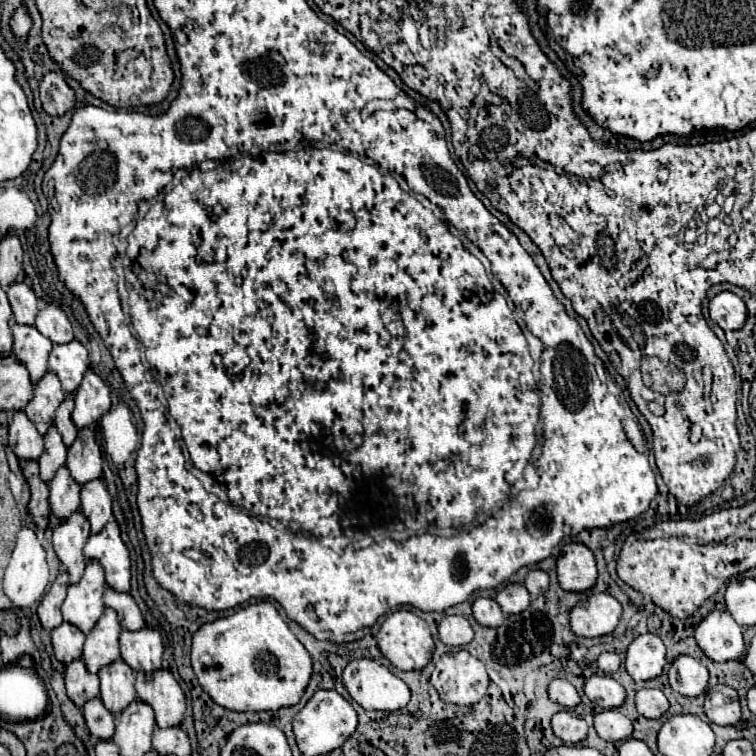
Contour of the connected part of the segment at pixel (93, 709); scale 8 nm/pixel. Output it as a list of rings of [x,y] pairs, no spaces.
[[[99,696],[83,704],[83,714],[85,714],[87,728],[91,730],[91,734],[95,734],[101,740],[109,740],[113,736],[115,732],[113,714],[103,706],[103,700]]]

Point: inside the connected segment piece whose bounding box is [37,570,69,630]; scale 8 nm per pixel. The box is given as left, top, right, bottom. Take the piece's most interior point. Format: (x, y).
(49, 611)

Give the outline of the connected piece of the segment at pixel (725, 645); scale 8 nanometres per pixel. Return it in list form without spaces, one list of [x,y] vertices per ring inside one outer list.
[[[711,610],[697,626],[695,640],[703,654],[715,662],[735,660],[745,650],[741,626],[727,610]]]

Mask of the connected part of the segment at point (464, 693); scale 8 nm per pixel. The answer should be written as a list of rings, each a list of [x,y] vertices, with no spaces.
[[[461,650],[441,656],[431,674],[431,684],[439,692],[441,700],[471,706],[485,696],[489,676],[479,658]]]

